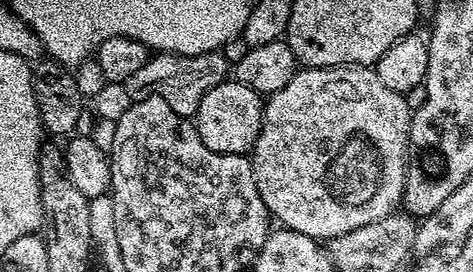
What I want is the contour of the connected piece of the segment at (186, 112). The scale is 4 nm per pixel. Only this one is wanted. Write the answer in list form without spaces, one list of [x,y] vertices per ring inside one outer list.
[[[223,52],[203,53],[182,57],[179,53],[161,53],[149,56],[146,67],[134,71],[130,79],[123,81],[123,91],[129,102],[141,101],[147,97],[161,97],[178,111],[178,115],[189,119],[195,118],[198,107],[202,103],[202,95],[210,91],[218,83],[222,83],[230,73],[230,63]]]

